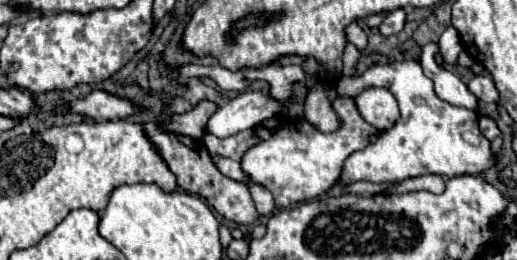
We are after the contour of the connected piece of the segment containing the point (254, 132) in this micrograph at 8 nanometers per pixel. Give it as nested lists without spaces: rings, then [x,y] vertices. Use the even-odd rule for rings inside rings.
[[[257,125],[257,127],[253,127],[253,129],[241,131],[241,133],[237,133],[237,135],[225,137],[225,139],[219,139],[219,137],[213,137],[211,133],[205,133],[201,141],[203,141],[205,147],[209,149],[209,153],[239,161],[241,155],[243,155],[251,145],[255,145],[255,143],[259,143],[259,141],[265,141],[269,135],[271,135],[271,129],[269,129],[269,127]]]

